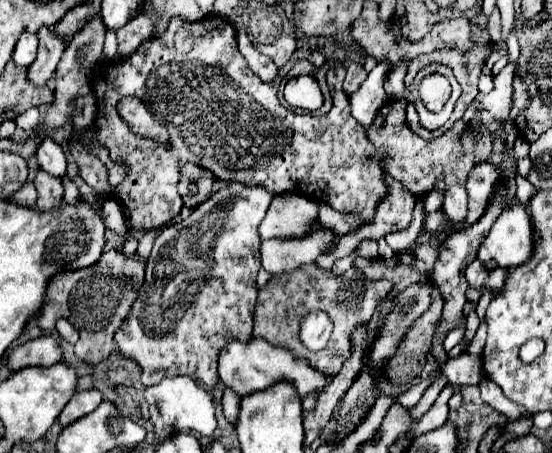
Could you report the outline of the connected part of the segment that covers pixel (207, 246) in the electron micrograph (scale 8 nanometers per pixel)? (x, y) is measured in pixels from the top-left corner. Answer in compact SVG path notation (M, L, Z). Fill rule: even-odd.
M230 183L228 187L216 191L208 201L200 203L198 207L194 207L192 215L188 219L178 219L174 221L170 227L166 227L164 231L160 231L160 235L156 237L154 249L148 257L148 267L146 267L146 279L144 285L138 293L138 299L134 301L132 311L128 313L128 317L124 319L122 327L116 331L114 339L118 343L118 351L122 357L128 357L132 361L136 361L142 367L142 383L144 385L156 385L158 381L162 381L162 377L178 377L178 375L188 375L192 379L196 379L198 383L204 383L206 389L212 389L212 385L218 381L218 351L222 345L226 345L230 339L240 339L240 341L248 341L252 337L252 325L254 325L254 309L256 309L256 297L258 297L258 287L256 287L256 275L260 269L260 237L258 237L258 225L264 219L268 205L272 203L274 195L262 187L262 185L246 185L246 183ZM160 261L178 261L178 265L172 269L172 273L166 273L164 267L158 265L166 265Z

